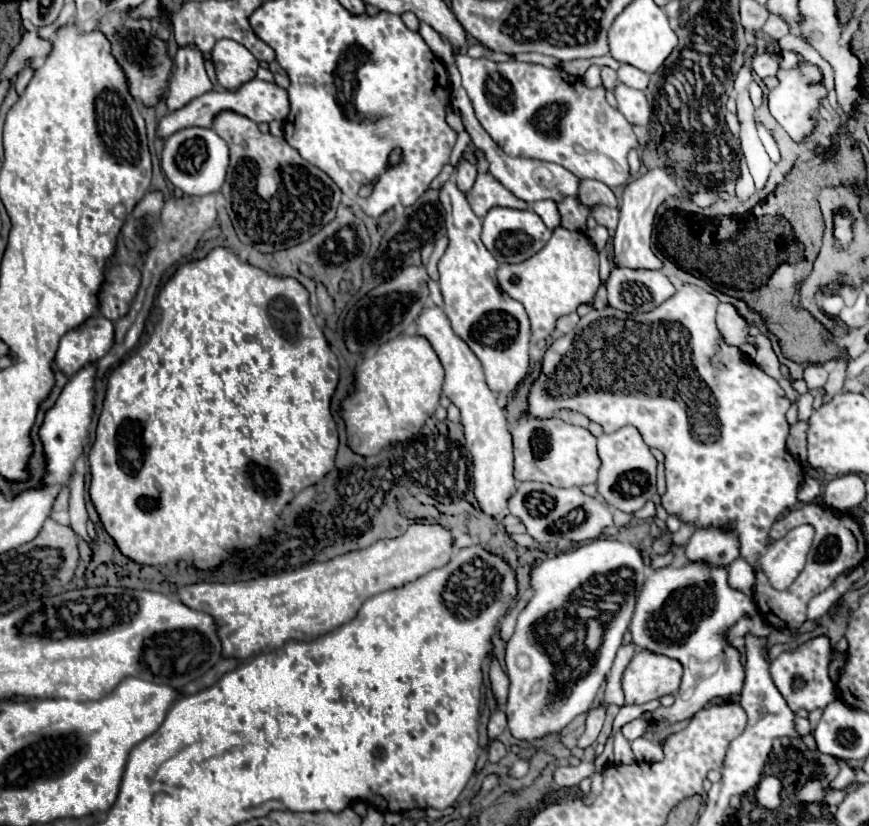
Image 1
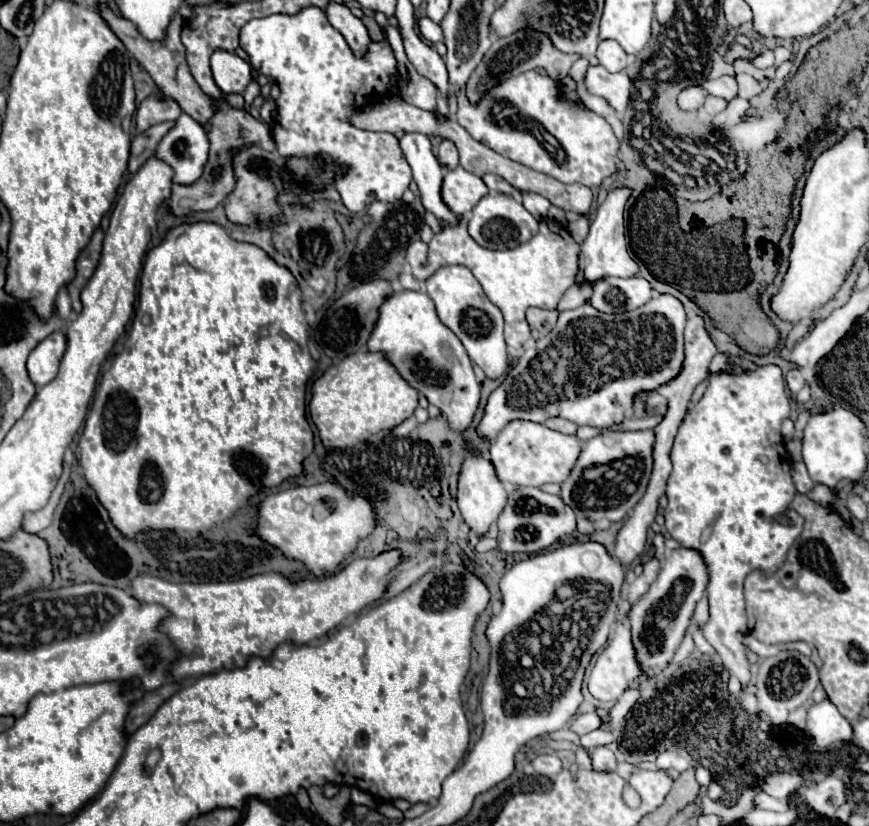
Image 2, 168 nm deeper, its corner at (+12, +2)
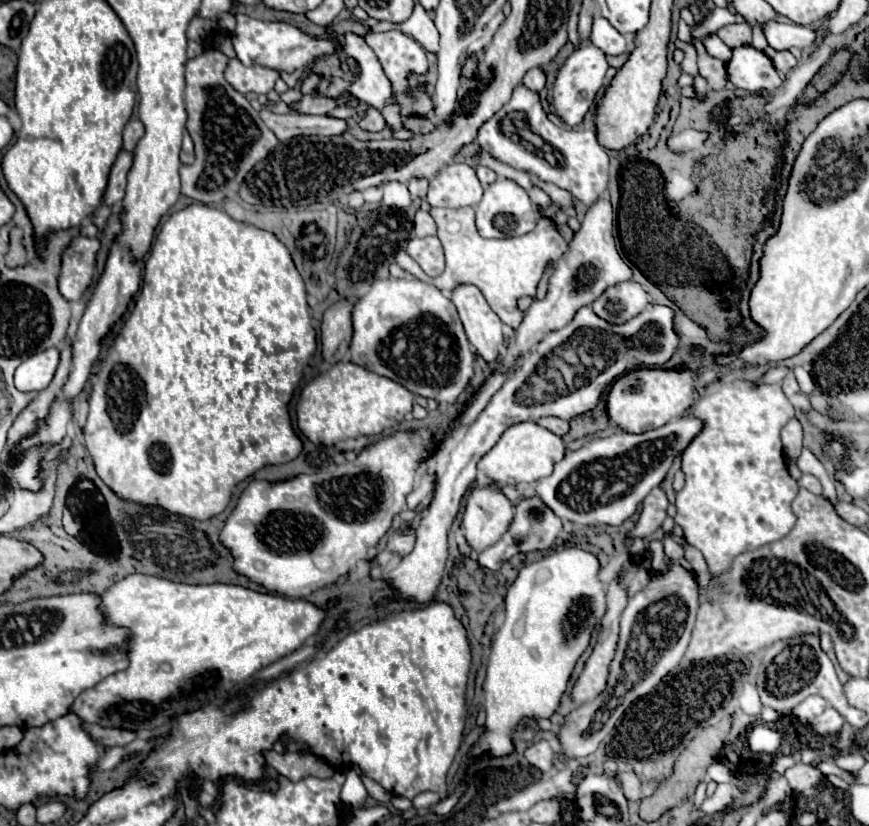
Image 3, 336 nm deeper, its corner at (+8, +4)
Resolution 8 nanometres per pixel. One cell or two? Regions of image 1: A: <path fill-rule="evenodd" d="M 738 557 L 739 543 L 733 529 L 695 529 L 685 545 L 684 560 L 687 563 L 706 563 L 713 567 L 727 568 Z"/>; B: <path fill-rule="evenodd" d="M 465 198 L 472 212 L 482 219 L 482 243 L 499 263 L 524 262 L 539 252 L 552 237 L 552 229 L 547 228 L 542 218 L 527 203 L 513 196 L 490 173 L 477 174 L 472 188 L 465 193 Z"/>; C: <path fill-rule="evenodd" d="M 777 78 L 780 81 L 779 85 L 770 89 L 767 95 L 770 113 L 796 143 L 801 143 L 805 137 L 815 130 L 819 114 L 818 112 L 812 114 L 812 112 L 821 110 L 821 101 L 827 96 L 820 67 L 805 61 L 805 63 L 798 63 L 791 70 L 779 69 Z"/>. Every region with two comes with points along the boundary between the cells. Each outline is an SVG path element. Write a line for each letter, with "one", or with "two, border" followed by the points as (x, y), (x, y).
A: one
B: two, border (529, 208), (496, 205), (483, 216), (483, 219)
C: one

